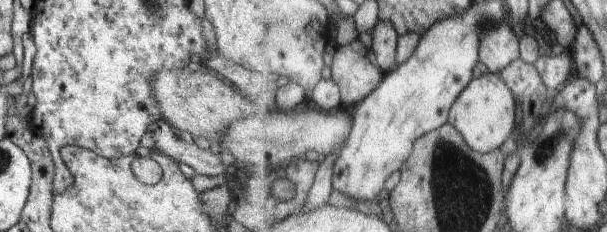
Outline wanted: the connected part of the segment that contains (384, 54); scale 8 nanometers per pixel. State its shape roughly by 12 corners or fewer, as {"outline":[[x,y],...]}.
{"outline":[[393,21],[373,32],[380,66],[394,71],[399,64],[401,36]]}

